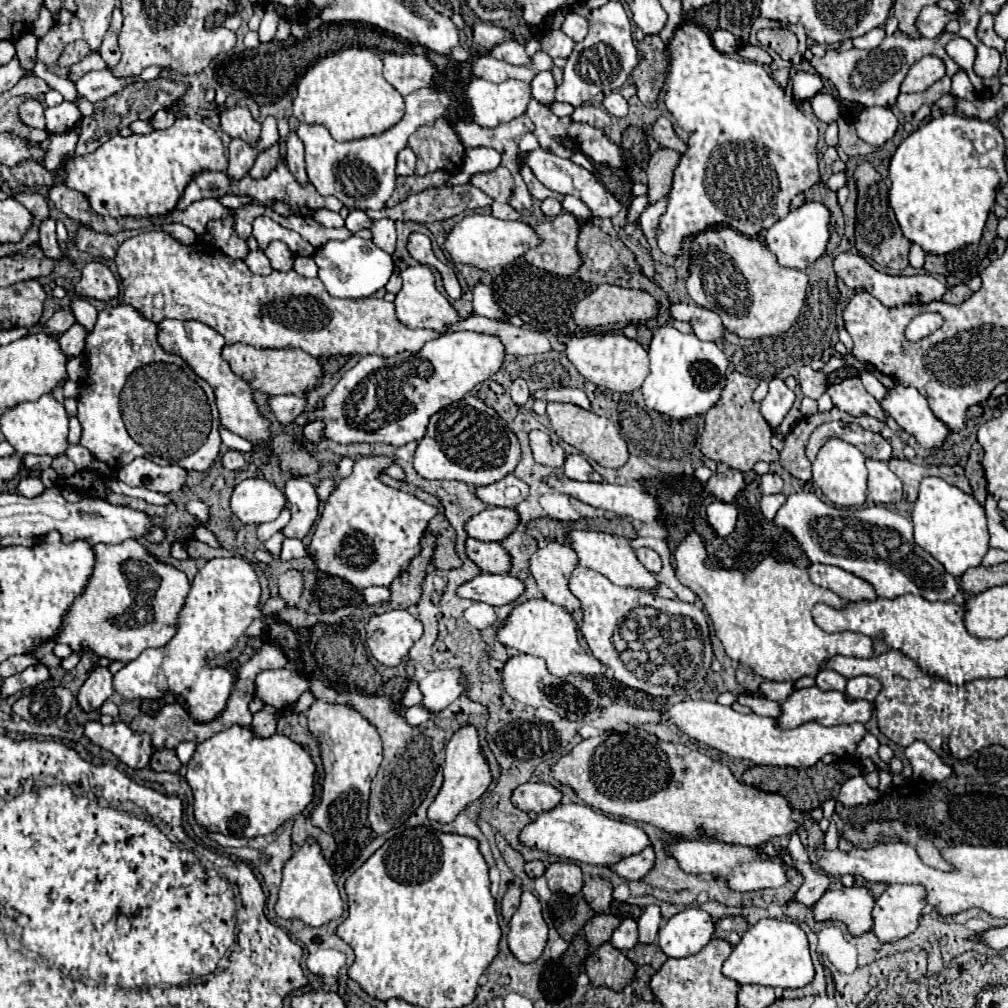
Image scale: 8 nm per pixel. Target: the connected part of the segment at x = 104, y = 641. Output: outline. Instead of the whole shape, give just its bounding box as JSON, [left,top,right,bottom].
[54,540,188,662]

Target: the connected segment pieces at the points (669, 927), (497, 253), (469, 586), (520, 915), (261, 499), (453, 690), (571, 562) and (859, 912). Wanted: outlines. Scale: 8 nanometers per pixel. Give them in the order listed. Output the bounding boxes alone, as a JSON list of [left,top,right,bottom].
[[658,906,714,958],[444,214,540,270],[456,572,524,606],[508,890,548,962],[230,478,286,524],[418,670,466,714],[530,542,580,612],[814,886,874,936]]

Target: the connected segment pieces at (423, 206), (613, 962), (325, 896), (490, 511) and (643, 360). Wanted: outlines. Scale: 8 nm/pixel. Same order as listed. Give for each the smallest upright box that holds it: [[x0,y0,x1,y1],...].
[[366,184,490,222],[586,942,636,992],[274,838,342,926],[464,508,520,542],[566,334,650,392]]

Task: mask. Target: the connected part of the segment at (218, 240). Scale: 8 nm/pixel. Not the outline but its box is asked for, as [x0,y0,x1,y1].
[206,216,248,260]

